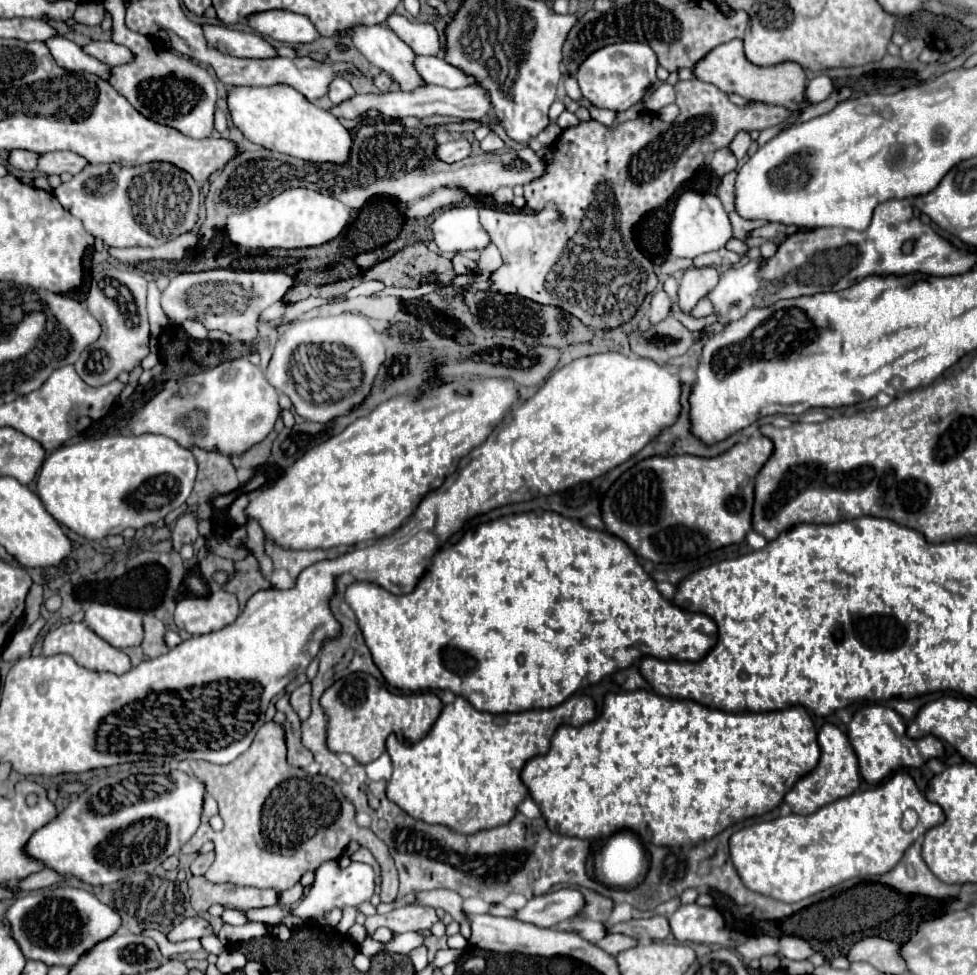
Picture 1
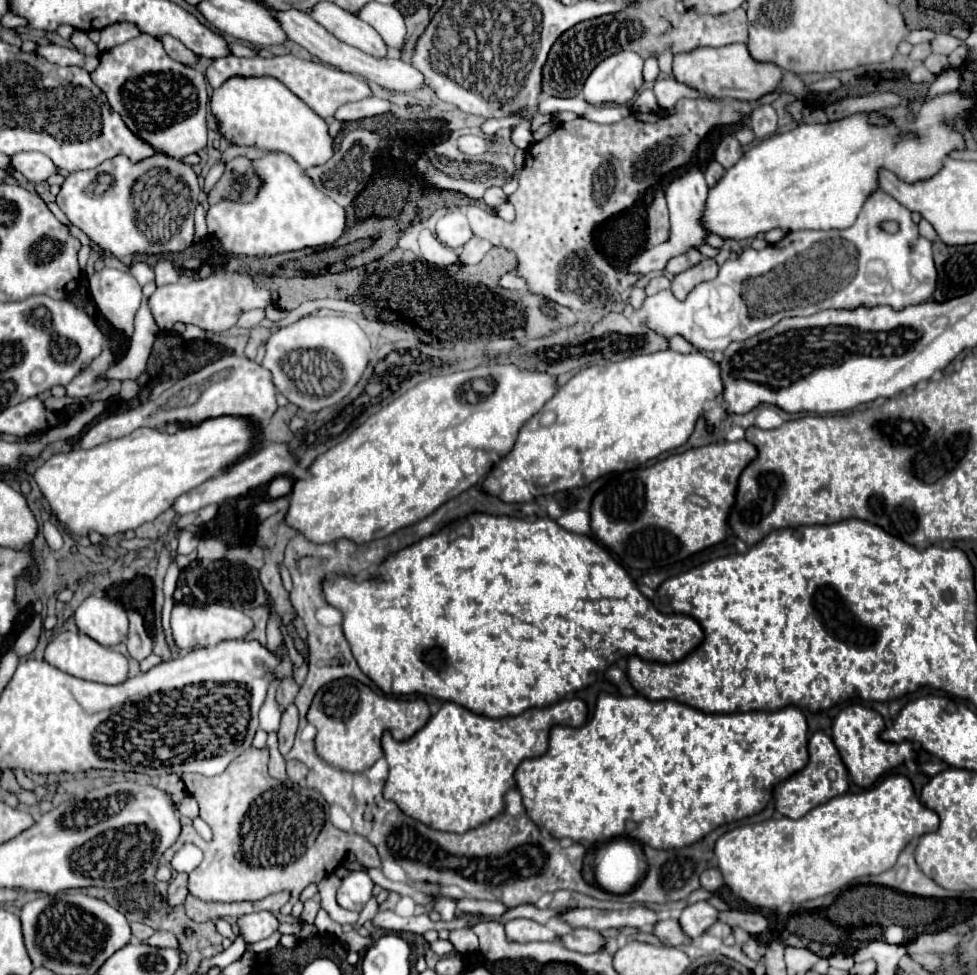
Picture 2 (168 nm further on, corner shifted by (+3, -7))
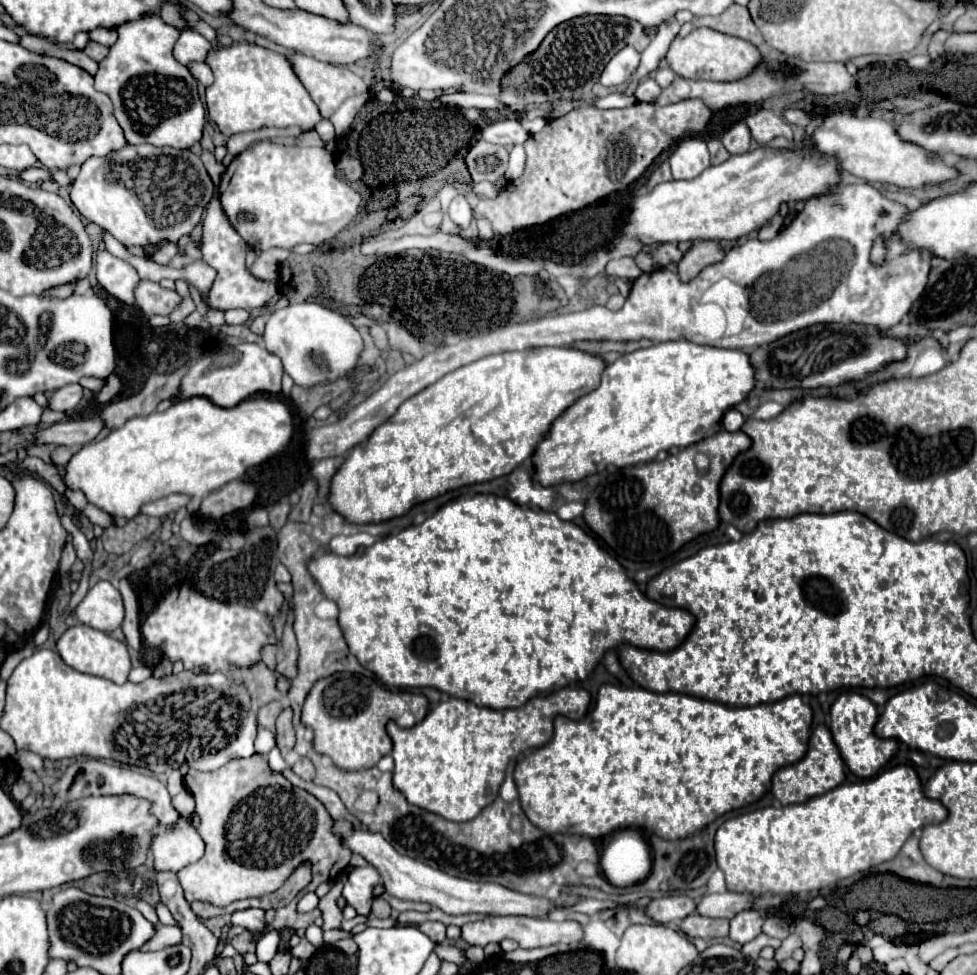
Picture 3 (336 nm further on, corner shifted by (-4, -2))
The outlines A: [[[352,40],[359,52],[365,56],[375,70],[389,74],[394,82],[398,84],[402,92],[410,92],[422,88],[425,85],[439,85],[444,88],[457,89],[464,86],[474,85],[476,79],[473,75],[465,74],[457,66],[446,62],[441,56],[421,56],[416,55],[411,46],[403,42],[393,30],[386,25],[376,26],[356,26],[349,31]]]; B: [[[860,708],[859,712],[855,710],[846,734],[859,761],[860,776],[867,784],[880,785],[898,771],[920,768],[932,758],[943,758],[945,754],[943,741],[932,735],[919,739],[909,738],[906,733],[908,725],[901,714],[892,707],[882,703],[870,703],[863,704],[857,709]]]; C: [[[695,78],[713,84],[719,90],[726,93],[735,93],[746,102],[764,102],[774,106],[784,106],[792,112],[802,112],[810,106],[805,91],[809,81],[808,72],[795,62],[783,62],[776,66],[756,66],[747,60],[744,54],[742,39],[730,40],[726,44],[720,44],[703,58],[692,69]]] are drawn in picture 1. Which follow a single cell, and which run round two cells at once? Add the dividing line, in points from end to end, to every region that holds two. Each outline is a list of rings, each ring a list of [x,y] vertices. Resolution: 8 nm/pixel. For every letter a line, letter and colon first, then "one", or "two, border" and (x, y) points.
A: two, border (417, 55), (415, 58), (416, 71), (426, 84)
B: one
C: one

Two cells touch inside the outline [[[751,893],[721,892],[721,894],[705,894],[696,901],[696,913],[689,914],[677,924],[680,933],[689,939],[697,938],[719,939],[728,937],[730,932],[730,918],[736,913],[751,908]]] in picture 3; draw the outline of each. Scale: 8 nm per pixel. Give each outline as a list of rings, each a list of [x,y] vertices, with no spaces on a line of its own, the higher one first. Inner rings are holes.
[[[721,892],[721,894],[705,894],[696,901],[696,914],[707,918],[730,919],[736,913],[751,908],[751,893]]]
[[[693,913],[681,920],[676,928],[680,933],[684,933],[689,939],[695,941],[698,941],[697,938],[704,938],[703,941],[720,937],[727,938],[730,932],[730,919],[707,918]]]

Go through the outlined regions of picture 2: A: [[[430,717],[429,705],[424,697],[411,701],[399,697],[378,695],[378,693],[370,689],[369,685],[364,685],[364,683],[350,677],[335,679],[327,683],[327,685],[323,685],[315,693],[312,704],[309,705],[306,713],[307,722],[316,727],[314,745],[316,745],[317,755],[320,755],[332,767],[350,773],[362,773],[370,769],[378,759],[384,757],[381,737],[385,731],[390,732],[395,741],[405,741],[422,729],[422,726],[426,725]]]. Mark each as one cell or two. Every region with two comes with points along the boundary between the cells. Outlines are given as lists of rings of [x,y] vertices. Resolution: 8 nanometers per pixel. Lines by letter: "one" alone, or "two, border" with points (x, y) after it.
A: one

